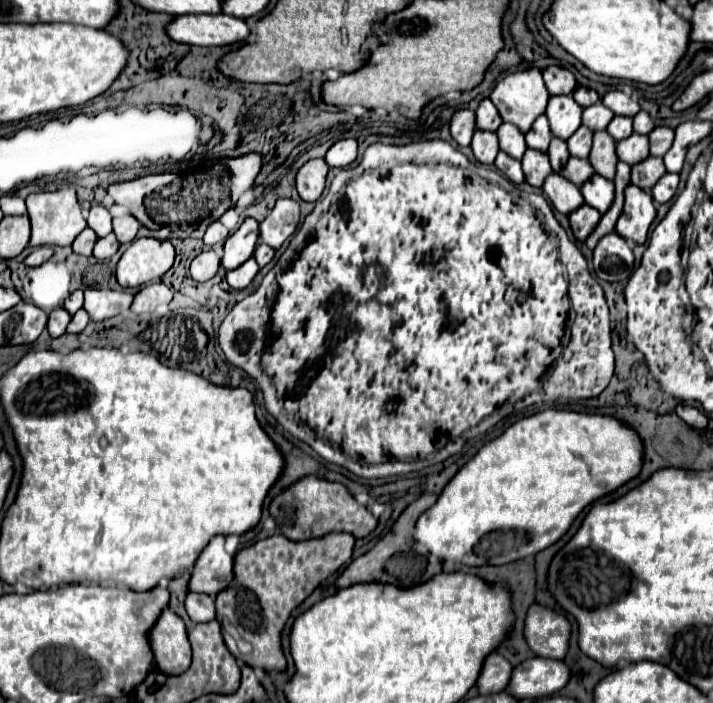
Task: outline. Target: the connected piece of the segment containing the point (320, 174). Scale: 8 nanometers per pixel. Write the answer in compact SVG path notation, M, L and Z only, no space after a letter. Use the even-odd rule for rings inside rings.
M315 158L305 162L299 172L297 172L297 192L305 202L315 202L325 186L325 176L327 176L329 166L325 164L323 158Z

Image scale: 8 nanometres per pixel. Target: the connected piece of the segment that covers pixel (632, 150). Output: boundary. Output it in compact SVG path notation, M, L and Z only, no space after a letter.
M633 132L629 138L623 138L623 140L619 140L615 144L615 152L617 152L617 158L623 160L623 162L627 162L627 164L639 162L641 158L649 156L647 138Z

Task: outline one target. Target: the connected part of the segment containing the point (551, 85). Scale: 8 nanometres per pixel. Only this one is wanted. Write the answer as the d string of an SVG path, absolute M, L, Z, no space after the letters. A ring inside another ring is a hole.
M547 66L547 68L543 68L541 74L543 74L543 82L545 82L551 96L555 96L555 94L571 94L573 86L577 86L575 76L567 68Z

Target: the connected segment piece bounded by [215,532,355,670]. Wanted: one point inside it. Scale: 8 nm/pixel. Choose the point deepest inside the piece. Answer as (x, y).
(271, 577)

